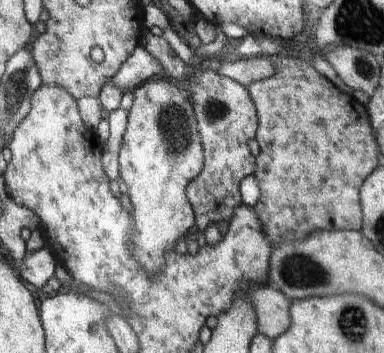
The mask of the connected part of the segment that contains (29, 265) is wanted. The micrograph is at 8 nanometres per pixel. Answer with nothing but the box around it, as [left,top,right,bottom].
[16,246,56,288]

